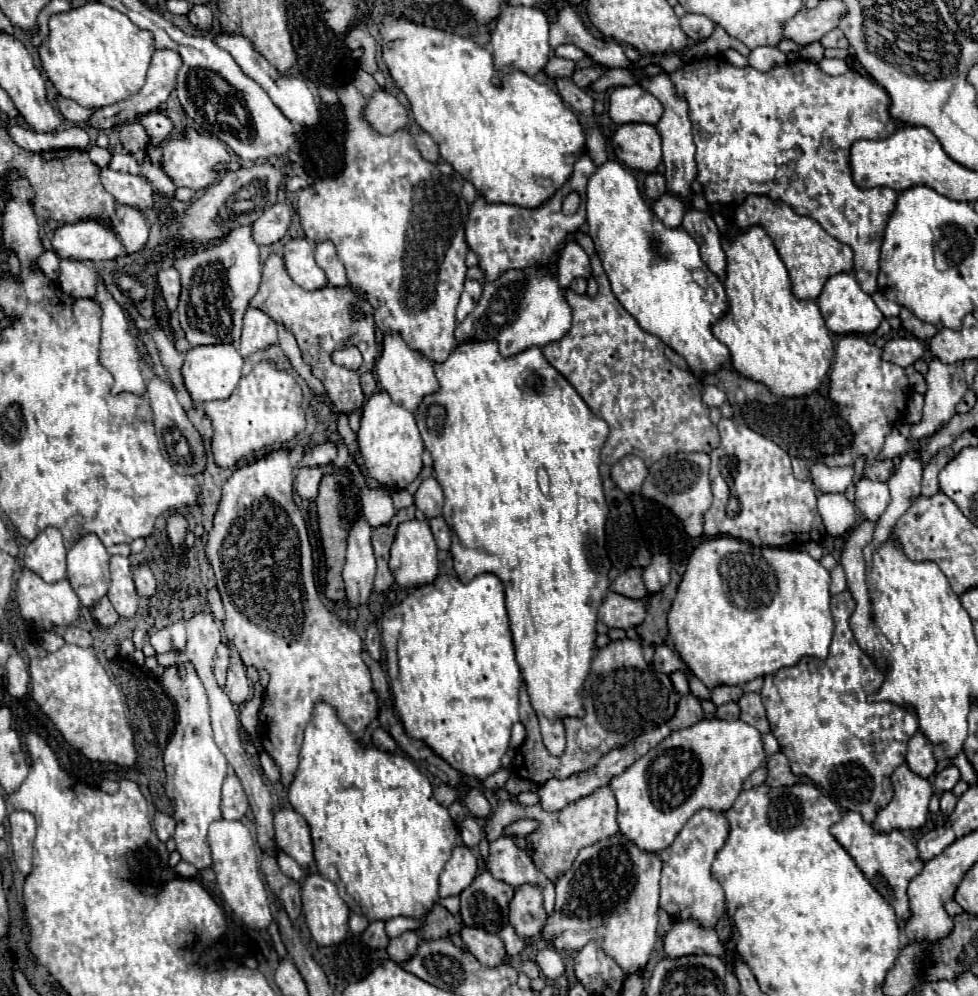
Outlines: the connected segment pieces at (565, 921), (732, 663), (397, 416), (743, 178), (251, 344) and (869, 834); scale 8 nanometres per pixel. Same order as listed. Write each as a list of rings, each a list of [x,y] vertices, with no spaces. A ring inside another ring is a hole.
[[[621,833],[585,847],[555,885],[555,911],[547,917],[541,937],[549,939],[557,951],[579,951],[587,941],[599,939],[625,973],[645,969],[657,943],[661,867],[657,853],[635,847]]]
[[[735,537],[705,539],[695,547],[669,611],[669,637],[689,671],[707,687],[743,685],[755,677],[793,667],[805,657],[825,659],[833,637],[829,571],[799,549],[755,547]]]
[[[375,391],[363,405],[357,443],[369,477],[381,483],[387,491],[405,489],[423,469],[423,441],[415,423],[415,415],[405,407],[395,405],[387,391]]]
[[[705,57],[685,63],[669,75],[675,91],[689,103],[689,119],[693,125],[693,141],[697,147],[697,181],[703,185],[707,203],[739,205],[747,195],[767,195],[787,203],[795,213],[815,219],[829,235],[851,245],[855,253],[853,275],[861,289],[869,295],[877,291],[881,243],[887,217],[895,211],[897,193],[889,187],[861,191],[851,179],[849,147],[857,139],[885,139],[897,127],[889,115],[889,95],[873,79],[865,79],[855,71],[831,77],[813,61],[793,61],[761,73],[753,67],[735,67],[723,57]],[[781,183],[781,193],[769,193]]]
[[[249,307],[243,319],[239,353],[243,357],[249,357],[271,345],[277,345],[277,323],[265,311]]]
[[[845,811],[843,819],[831,827],[831,833],[849,851],[849,855],[855,859],[855,863],[865,873],[869,883],[893,905],[897,917],[899,919],[909,917],[907,885],[923,869],[923,861],[917,859],[915,843],[901,831],[889,831],[889,833],[875,831],[873,825],[865,823],[861,815],[855,811]]]

